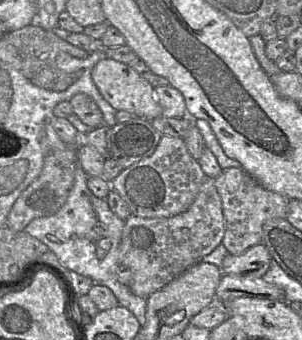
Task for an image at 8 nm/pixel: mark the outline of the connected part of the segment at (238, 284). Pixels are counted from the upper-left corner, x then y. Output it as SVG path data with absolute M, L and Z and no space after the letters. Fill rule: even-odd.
M223 274L216 288L215 301L225 303L237 297L284 301L283 291L262 278Z

